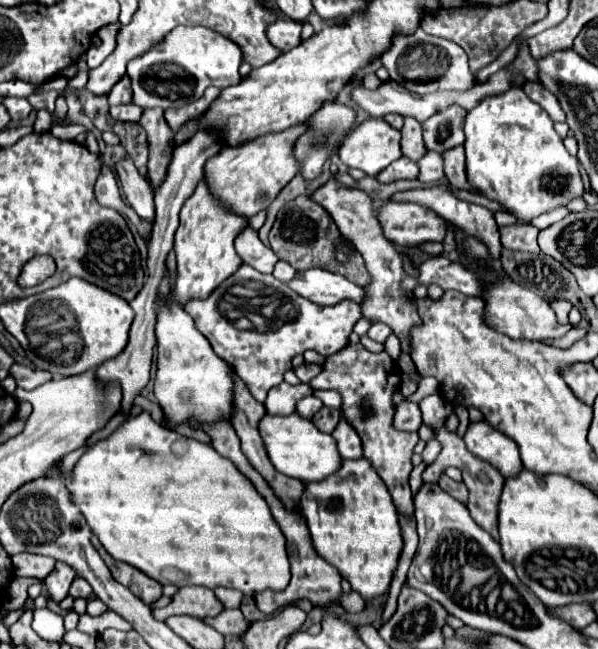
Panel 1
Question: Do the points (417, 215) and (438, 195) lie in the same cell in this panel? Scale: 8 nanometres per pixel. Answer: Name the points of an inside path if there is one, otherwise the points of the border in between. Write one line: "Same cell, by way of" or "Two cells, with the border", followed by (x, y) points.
Two cells, with the border (390, 201), (420, 203), (422, 206), (431, 208), (434, 212), (440, 214), (444, 220), (448, 221), (448, 224)

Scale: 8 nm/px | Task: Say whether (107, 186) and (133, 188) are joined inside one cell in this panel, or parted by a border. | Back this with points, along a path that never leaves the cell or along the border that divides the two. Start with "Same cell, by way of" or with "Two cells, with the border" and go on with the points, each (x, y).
Two cells, with the border (113, 169), (117, 174), (117, 181), (120, 183), (124, 200), (144, 221)

